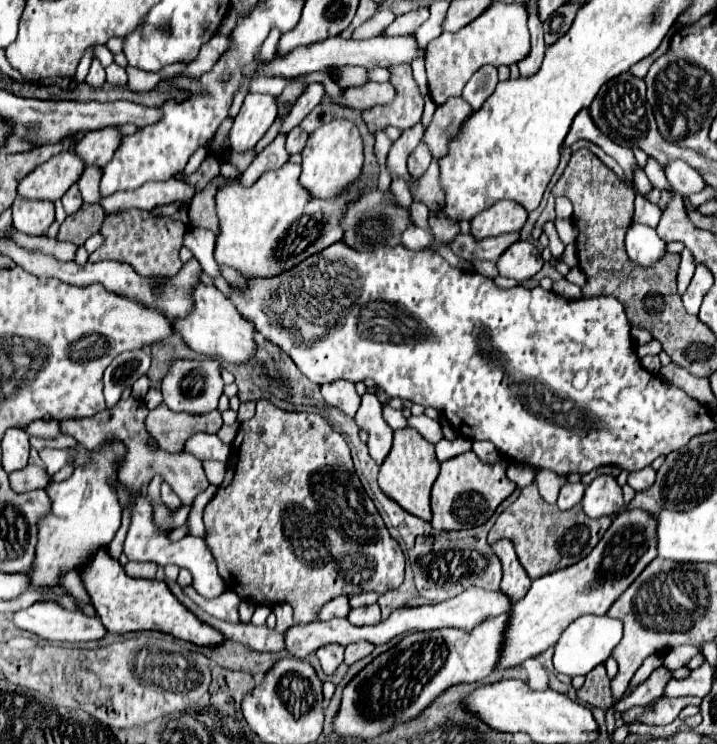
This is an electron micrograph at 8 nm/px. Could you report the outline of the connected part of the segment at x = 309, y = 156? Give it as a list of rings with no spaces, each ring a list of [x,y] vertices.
[[[332,119],[330,123],[318,127],[310,137],[302,151],[302,175],[300,185],[308,189],[314,197],[336,197],[350,189],[362,171],[362,137],[352,121]]]

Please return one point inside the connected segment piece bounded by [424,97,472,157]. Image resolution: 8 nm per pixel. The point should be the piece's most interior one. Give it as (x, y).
(447, 118)

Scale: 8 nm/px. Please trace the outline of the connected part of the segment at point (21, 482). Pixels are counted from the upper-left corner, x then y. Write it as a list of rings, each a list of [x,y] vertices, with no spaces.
[[[28,465],[26,469],[20,469],[18,473],[10,473],[8,479],[10,479],[10,485],[16,493],[44,489],[50,483],[50,475],[36,465]]]

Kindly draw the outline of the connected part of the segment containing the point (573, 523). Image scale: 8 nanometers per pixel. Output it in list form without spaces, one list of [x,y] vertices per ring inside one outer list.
[[[532,483],[524,487],[518,499],[506,511],[498,515],[492,531],[488,533],[488,543],[492,545],[494,541],[510,539],[516,547],[518,559],[522,567],[526,569],[528,577],[538,579],[546,573],[574,565],[580,559],[584,559],[602,539],[610,523],[612,523],[610,517],[598,517],[598,519],[586,517],[580,503],[574,509],[568,509],[566,513],[562,513],[556,505],[546,503],[542,495],[538,493],[538,487]]]

